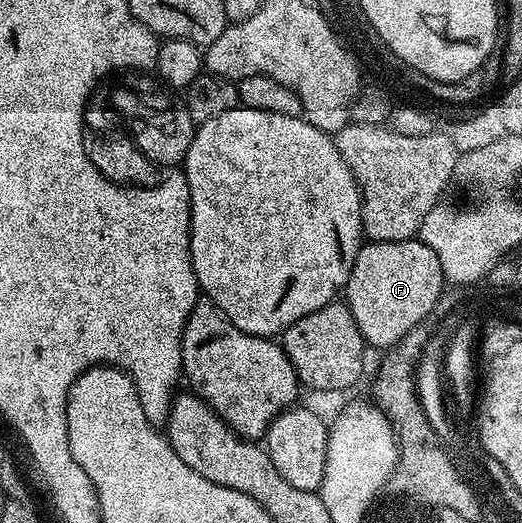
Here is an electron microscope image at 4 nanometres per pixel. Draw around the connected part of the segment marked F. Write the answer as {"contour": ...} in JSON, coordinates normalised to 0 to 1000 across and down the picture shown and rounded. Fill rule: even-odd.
{"contour":[[[801,453],[751,463],[703,459],[690,468],[676,497],[661,549],[661,576],[697,656],[705,663],[747,665],[787,627],[831,602],[839,570],[851,553],[845,497],[837,497],[837,482],[803,461]]]}

